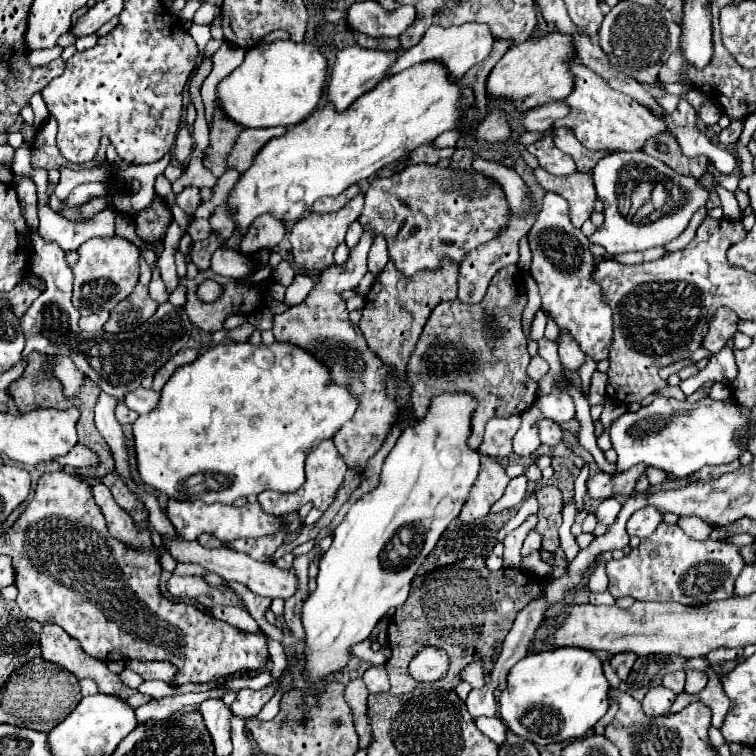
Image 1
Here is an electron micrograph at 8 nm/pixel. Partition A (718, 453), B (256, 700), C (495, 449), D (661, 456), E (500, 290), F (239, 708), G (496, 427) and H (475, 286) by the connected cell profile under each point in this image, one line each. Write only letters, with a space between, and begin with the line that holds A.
A D
B F
C G
E
H

